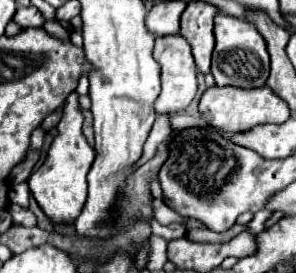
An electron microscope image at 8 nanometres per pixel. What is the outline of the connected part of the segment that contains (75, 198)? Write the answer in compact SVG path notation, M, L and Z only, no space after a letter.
M76 92L69 95L61 121L57 125L59 135L53 139L43 167L39 167L29 179L31 193L41 211L53 223L65 225L73 223L79 217L79 211L83 211L83 203L87 201L87 171L91 169L91 163L95 159L95 149L83 137L84 117L79 110L78 96Z

